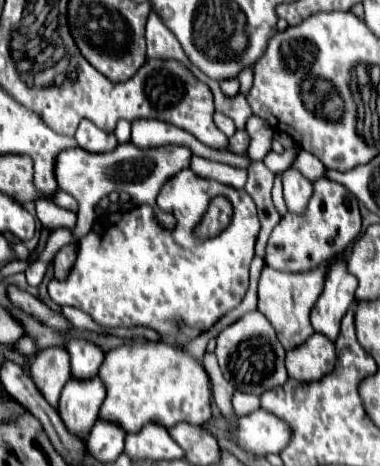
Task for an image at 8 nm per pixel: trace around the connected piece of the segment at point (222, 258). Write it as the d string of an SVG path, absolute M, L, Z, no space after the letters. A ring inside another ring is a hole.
M182 169L178 175L170 177L162 187L156 205L160 211L176 217L174 229L164 229L156 219L150 205L138 205L130 211L116 211L104 215L94 229L78 241L78 255L68 271L66 279L52 279L48 283L50 299L58 305L72 305L88 313L102 327L150 327L160 335L160 341L172 347L186 349L198 333L208 331L222 315L240 305L248 289L248 267L254 257L254 241L260 231L256 217L256 205L244 189L226 187L212 179L202 179L190 169ZM216 195L226 195L232 201L234 215L230 225L216 237L208 241L198 241L192 235L194 225L202 219L208 203Z

